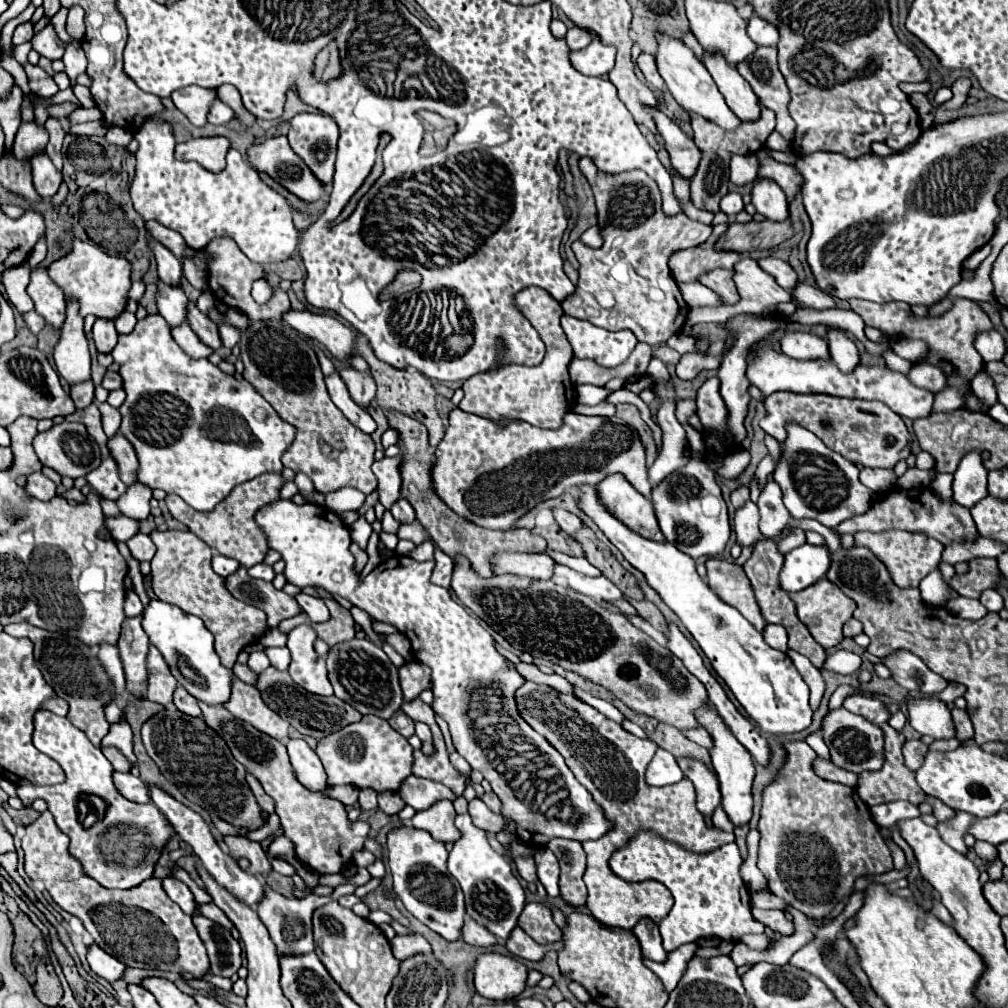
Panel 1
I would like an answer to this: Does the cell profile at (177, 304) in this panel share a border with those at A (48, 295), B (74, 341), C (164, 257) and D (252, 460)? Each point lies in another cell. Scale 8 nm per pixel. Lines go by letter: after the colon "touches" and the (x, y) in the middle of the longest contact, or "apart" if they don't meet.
A: apart
B: apart
C: touches (169, 284)
D: touches (165, 320)

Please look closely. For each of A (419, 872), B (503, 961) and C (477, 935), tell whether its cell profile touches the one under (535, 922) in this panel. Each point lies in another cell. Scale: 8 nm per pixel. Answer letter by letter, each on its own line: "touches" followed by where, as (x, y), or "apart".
A: apart
B: apart
C: apart

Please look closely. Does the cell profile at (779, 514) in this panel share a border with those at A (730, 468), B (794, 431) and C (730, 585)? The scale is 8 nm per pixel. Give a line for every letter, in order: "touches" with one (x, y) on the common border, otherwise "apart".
A: apart
B: touches (782, 499)
C: apart

